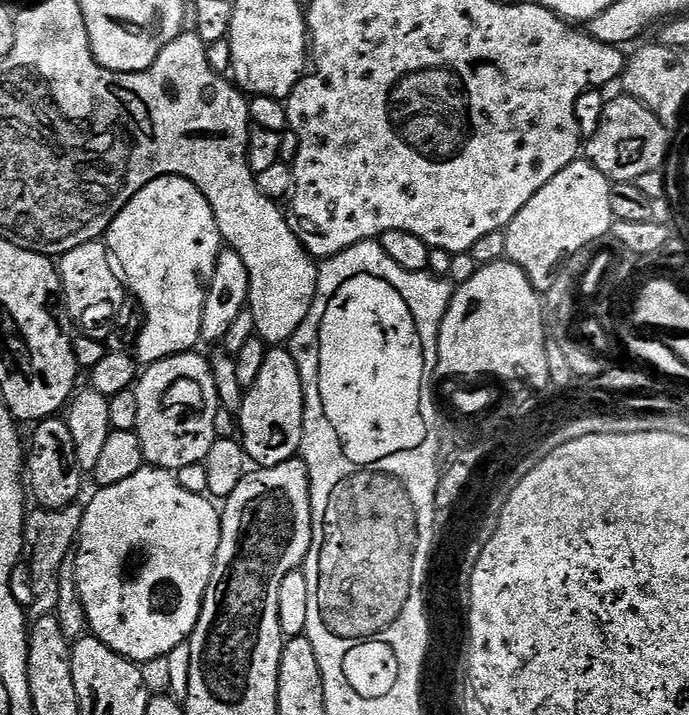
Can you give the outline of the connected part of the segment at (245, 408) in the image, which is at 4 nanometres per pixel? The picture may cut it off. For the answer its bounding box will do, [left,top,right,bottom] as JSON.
[238,346,304,468]

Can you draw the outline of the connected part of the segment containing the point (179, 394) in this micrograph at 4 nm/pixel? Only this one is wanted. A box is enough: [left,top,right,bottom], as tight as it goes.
[134,351,222,470]

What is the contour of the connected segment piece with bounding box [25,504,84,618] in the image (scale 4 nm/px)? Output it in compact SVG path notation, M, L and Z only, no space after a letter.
M75 504L59 510L36 508L25 517L25 543L30 554L32 592L36 595L32 610L35 617L53 613L57 604L58 572L70 548L75 545L84 517L83 507Z

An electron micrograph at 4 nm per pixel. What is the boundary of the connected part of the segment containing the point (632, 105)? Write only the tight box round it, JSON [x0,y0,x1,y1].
[586,94,669,184]

